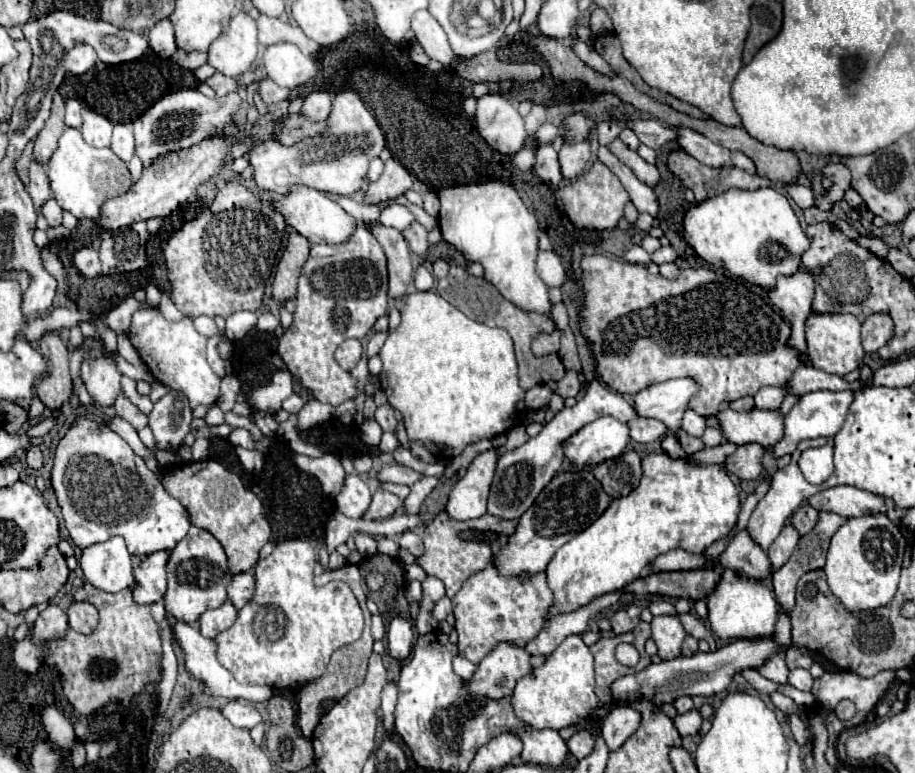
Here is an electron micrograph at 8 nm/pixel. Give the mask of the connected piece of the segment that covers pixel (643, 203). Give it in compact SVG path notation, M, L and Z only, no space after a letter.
M600 147L598 149L598 159L604 165L608 165L620 177L620 181L624 183L626 191L630 193L630 199L632 199L634 207L638 209L638 213L650 213L652 217L656 217L656 213L658 213L658 199L656 199L654 189L644 185L644 183L640 183L636 179L636 175L624 163L620 163L616 155L610 153L608 147Z

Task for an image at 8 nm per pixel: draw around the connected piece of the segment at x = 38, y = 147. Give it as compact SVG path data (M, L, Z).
M56 93L54 103L52 103L52 113L34 143L34 159L38 163L46 165L50 161L64 129L66 129L66 125L64 125L64 99L60 97L60 93Z

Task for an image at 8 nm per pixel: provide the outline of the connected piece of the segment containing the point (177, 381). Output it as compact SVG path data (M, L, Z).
M142 307L132 317L128 337L136 347L136 351L140 353L146 367L152 371L152 375L160 383L184 393L192 409L196 405L216 403L218 391L220 391L220 377L212 373L206 361L206 337L194 329L192 319L172 323L172 321L166 321L158 309Z

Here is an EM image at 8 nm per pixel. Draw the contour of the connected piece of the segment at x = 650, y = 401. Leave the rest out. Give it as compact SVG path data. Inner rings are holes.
M670 379L646 387L636 395L636 409L644 417L654 417L676 435L688 455L702 450L705 445L701 438L688 435L680 429L688 401L698 393L700 385L694 379Z

